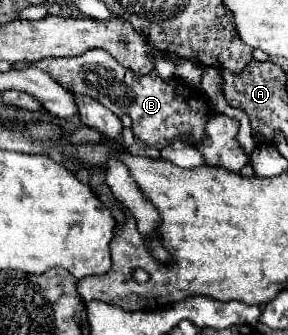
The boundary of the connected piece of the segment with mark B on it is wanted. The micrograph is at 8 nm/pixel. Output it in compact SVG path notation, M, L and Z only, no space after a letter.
M93 49L79 57L49 57L35 63L35 67L45 69L65 91L81 93L93 97L117 117L129 115L133 121L133 133L147 145L163 149L165 145L183 137L187 143L197 143L203 135L205 123L213 115L205 105L203 97L193 97L193 89L185 87L181 81L163 81L155 71L145 77L137 77L133 71L119 65L109 53Z

